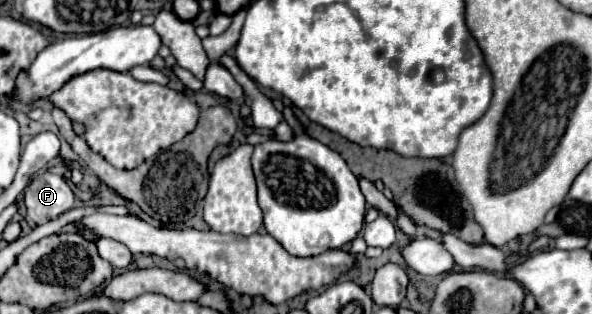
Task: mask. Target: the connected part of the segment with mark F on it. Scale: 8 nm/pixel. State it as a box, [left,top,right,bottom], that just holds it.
[25,173,75,225]

